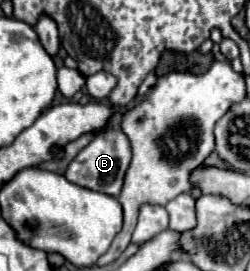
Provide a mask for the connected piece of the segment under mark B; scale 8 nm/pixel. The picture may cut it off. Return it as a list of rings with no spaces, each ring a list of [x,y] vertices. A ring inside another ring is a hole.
[[[111,128],[99,136],[95,136],[69,164],[65,178],[73,184],[79,184],[83,188],[89,190],[97,190],[109,196],[119,196],[121,188],[123,188],[123,178],[125,172],[129,168],[129,160],[131,160],[131,146],[127,136],[121,132],[121,128]]]

